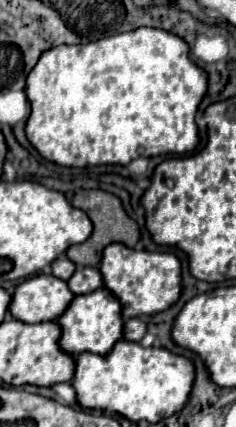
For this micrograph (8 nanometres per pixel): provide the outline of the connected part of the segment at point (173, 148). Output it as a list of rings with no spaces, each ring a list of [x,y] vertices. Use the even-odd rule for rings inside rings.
[[[138,27],[86,45],[58,45],[44,51],[26,79],[30,117],[26,137],[32,147],[62,167],[128,165],[136,157],[190,153],[198,145],[196,111],[206,93],[206,73],[188,55],[188,45],[162,29]]]

